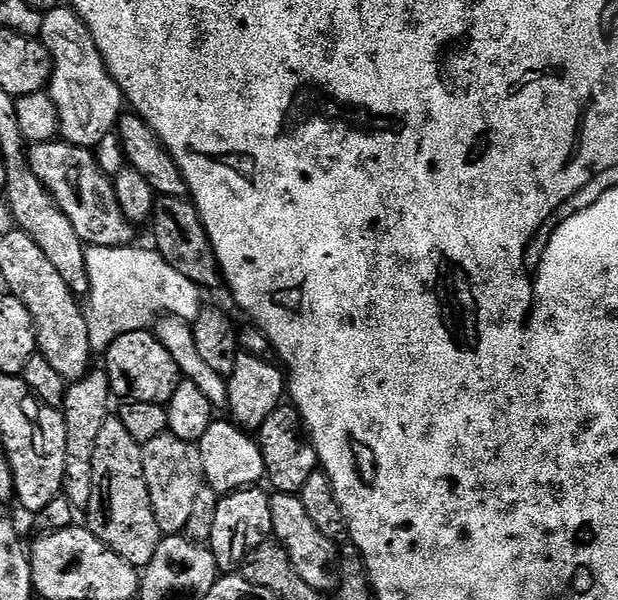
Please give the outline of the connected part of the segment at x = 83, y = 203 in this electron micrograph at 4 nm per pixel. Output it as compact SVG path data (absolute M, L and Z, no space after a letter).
M66 142L31 144L31 169L61 206L63 213L73 222L73 230L83 239L84 245L93 248L121 248L132 243L136 229L125 218L117 202L112 177L106 176L95 161L90 148L77 148Z

